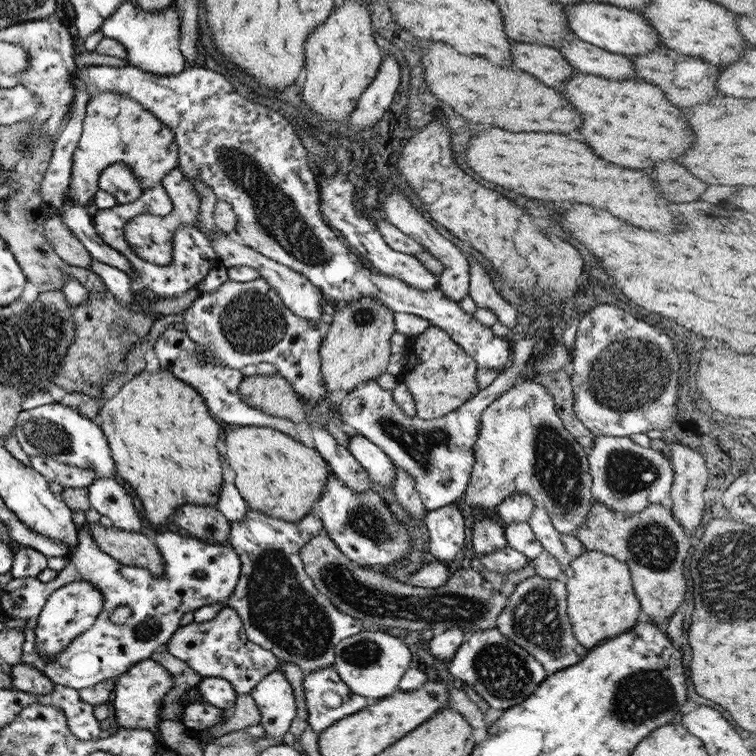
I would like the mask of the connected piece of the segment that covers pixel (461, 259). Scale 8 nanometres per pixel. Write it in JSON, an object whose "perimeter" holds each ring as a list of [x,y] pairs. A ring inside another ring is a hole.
{"perimeter":[[[391,187],[388,193],[381,194],[380,208],[385,212],[385,218],[398,228],[405,236],[409,236],[411,240],[415,240],[423,251],[431,254],[433,258],[441,262],[443,271],[435,276],[436,286],[445,296],[448,296],[447,300],[453,300],[457,303],[459,300],[467,296],[468,282],[469,282],[469,266],[465,256],[457,249],[449,240],[445,240],[435,228],[421,215],[421,212],[417,208],[411,206],[409,198],[399,190],[397,187]]]}

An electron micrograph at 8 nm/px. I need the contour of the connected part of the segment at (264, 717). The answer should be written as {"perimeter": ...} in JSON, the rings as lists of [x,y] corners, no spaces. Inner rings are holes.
{"perimeter":[[[280,667],[274,668],[267,673],[250,692],[251,698],[254,700],[255,706],[258,708],[260,715],[260,723],[265,729],[265,736],[256,739],[257,750],[268,748],[282,744],[283,735],[288,731],[291,721],[295,717],[296,704],[292,695],[292,688],[284,676],[281,674]]]}

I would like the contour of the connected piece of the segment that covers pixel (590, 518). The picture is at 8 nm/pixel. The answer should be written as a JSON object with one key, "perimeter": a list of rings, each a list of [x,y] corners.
{"perimeter":[[[591,499],[587,514],[574,535],[584,550],[608,554],[627,565],[640,612],[653,624],[659,624],[663,618],[668,619],[682,604],[685,578],[681,572],[691,543],[666,503],[648,504],[639,512],[627,514]]]}

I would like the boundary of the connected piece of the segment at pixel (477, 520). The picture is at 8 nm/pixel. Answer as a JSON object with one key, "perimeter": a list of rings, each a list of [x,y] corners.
{"perimeter":[[[471,510],[471,513],[468,516],[473,517],[473,524],[470,526],[471,530],[471,544],[472,544],[472,554],[473,555],[484,555],[494,551],[498,548],[503,548],[506,545],[506,540],[504,537],[504,528],[502,528],[495,519],[489,517],[489,514],[473,514],[473,511],[479,510]]]}

